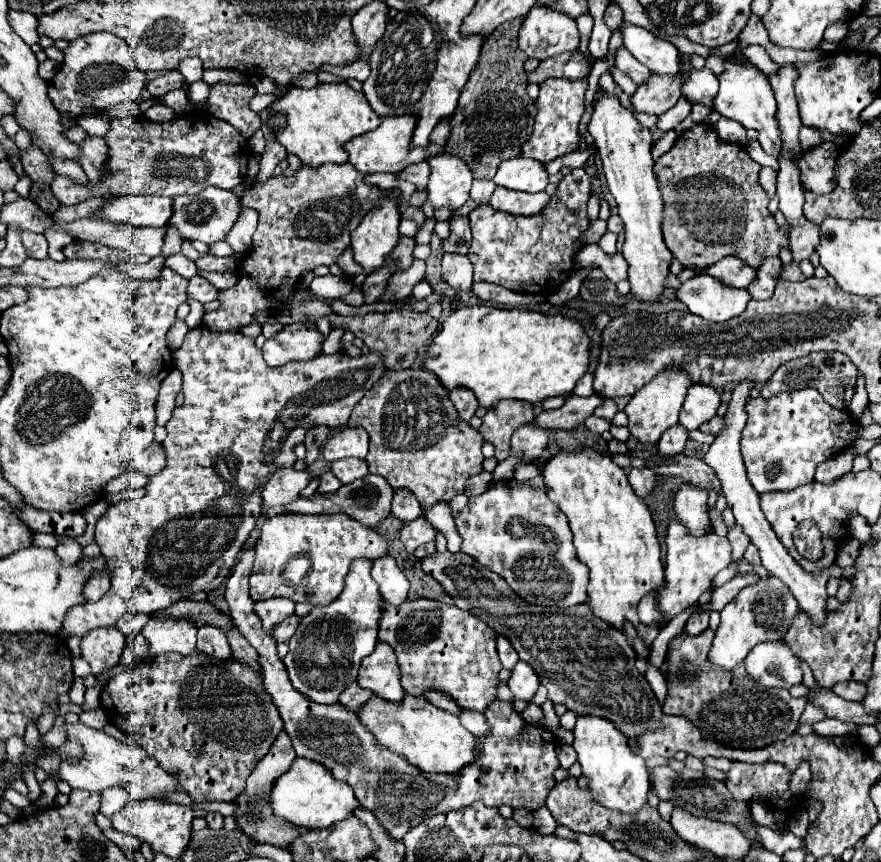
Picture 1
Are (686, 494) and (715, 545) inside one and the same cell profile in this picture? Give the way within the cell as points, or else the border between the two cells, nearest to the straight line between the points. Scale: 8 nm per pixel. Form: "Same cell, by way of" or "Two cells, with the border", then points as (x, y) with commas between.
Two cells, with the border (672, 496), (676, 514), (682, 521), (682, 524), (687, 526), (691, 535), (701, 536), (707, 533), (707, 529), (711, 529)

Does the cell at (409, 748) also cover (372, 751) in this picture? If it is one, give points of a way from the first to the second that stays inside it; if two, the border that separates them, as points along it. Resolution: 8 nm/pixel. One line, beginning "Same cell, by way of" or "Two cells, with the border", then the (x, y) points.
Two cells, with the border (364, 725), (382, 746), (391, 750), (394, 754), (403, 756), (405, 761), (408, 761), (412, 766), (417, 766), (424, 772)

